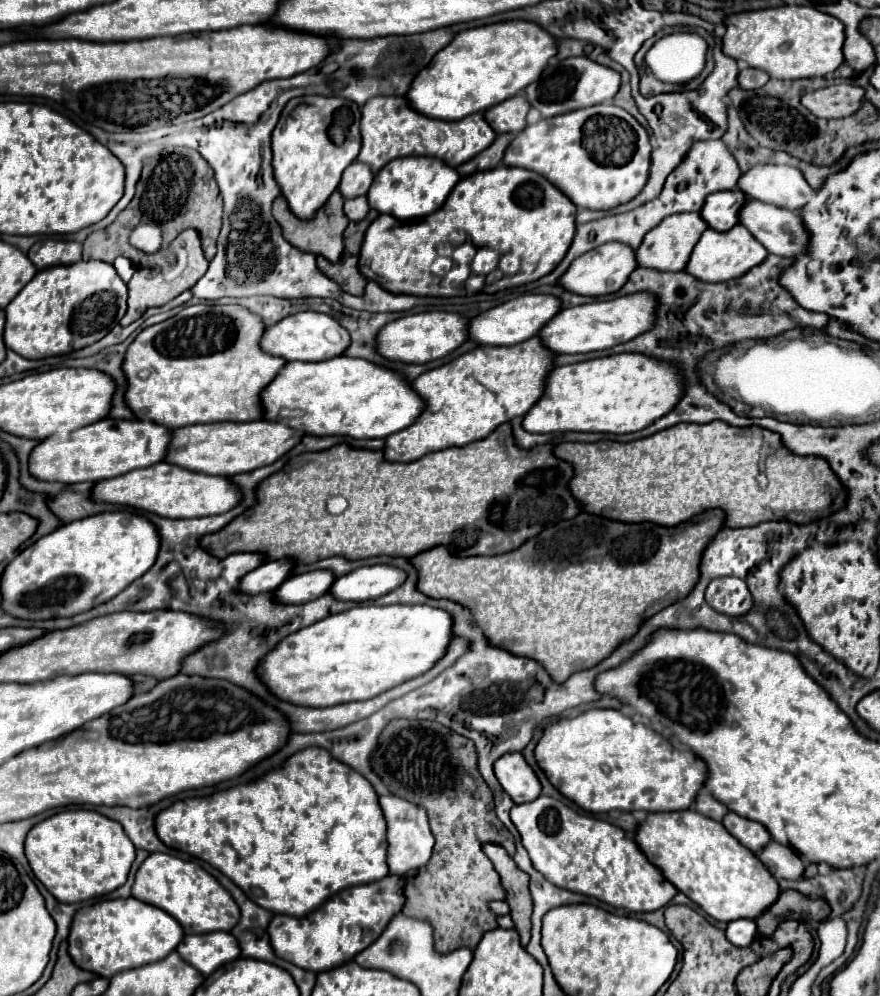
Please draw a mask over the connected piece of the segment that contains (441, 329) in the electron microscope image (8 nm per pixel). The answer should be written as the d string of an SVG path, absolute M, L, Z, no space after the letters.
M422 312L422 314L410 314L404 318L398 318L390 324L386 324L378 334L378 352L394 362L406 362L406 364L426 364L438 358L444 358L452 354L458 346L462 346L468 336L470 320L456 312Z

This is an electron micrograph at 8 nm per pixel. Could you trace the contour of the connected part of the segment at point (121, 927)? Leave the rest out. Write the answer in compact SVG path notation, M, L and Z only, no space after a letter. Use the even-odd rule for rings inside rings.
M130 896L82 906L70 926L68 952L74 964L82 970L90 970L102 978L112 978L122 970L166 958L166 954L178 946L182 936L182 926L178 926L170 914Z

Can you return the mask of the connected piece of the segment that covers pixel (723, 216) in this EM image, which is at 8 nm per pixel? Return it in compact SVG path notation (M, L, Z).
M726 190L718 194L710 194L706 198L706 204L700 212L702 218L706 218L706 224L718 232L726 232L738 224L738 210L742 208L742 202L748 198L740 190Z

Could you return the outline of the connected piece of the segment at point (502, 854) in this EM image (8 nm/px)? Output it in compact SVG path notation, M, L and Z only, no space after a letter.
M482 844L482 852L490 858L496 872L502 878L502 886L506 890L506 902L510 904L510 916L514 920L514 928L520 934L522 946L530 940L530 916L532 916L532 898L528 892L528 874L518 870L516 862L508 856L502 846Z

